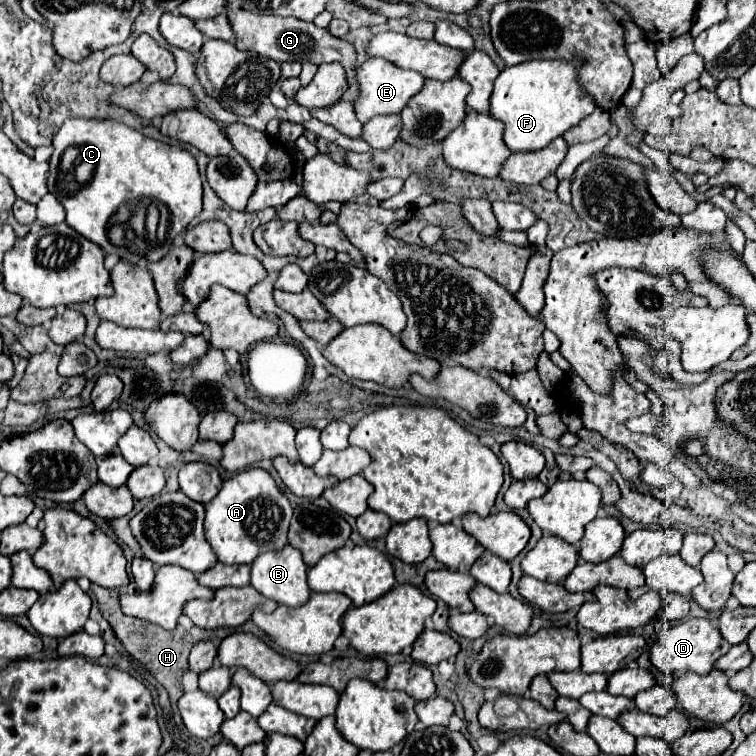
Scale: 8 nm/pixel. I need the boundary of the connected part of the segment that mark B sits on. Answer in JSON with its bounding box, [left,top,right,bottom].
[252,545,310,607]

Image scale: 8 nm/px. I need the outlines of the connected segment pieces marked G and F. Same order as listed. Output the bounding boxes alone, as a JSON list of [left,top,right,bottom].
[[228,11,358,101],[490,57,596,153]]

